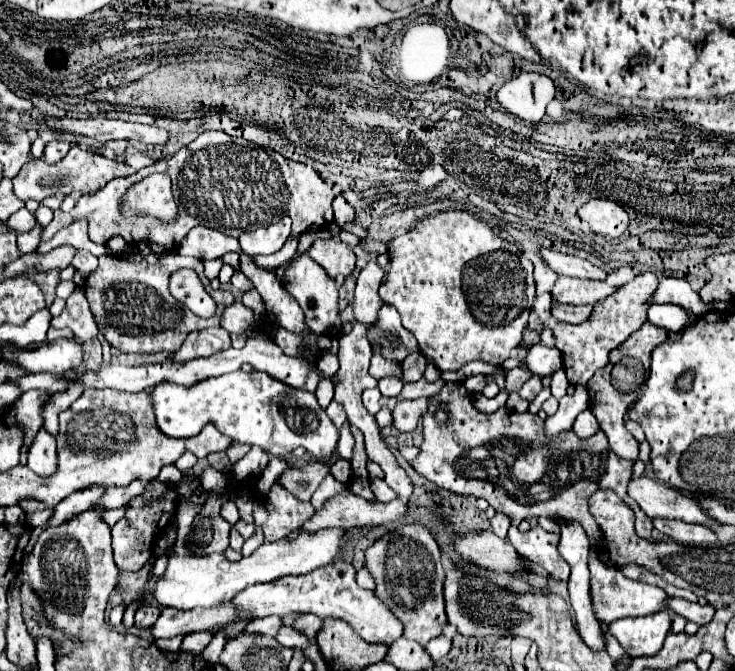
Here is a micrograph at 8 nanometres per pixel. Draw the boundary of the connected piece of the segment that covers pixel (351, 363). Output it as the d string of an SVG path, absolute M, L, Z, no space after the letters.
M356 322L350 334L344 334L344 336L338 338L338 346L340 346L340 348L338 348L338 360L340 360L338 378L340 378L340 384L335 386L333 400L340 402L340 404L344 406L350 424L358 426L358 428L364 432L368 460L380 464L380 468L382 468L384 474L386 474L386 476L384 476L386 484L388 484L402 500L408 500L410 494L412 494L412 482L410 482L410 478L406 476L406 472L400 468L400 464L396 462L396 456L392 454L392 450L390 450L390 448L386 446L386 442L382 440L380 428L378 428L378 424L376 424L376 418L364 410L362 400L360 400L360 392L362 392L362 390L366 390L368 386L378 386L378 380L368 374L368 366L370 366L370 358L372 358L372 348L370 348L370 342L366 340L366 326L360 324L360 322Z

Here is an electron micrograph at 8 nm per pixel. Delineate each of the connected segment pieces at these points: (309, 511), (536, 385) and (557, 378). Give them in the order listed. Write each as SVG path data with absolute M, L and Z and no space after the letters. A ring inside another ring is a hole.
M278 480L274 482L272 490L260 498L260 502L268 510L268 520L262 530L264 538L270 542L288 536L288 532L296 532L296 528L300 528L316 514L316 508L310 502L296 500L278 484Z
M532 376L522 388L520 388L520 396L524 398L524 400L528 400L528 402L532 402L536 396L538 396L538 392L542 390L542 384L540 384L540 378L536 378L536 376Z
M560 368L560 370L556 370L552 376L550 385L552 396L554 396L557 400L560 400L567 394L569 385L570 383L567 380L566 372L564 372L562 368Z

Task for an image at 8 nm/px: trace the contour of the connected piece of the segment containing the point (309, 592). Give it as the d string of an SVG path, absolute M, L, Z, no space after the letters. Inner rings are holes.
M336 560L334 564L328 564L328 568L318 568L316 572L304 574L304 576L282 576L280 580L266 582L266 584L254 584L252 588L246 588L232 600L232 606L240 610L250 610L254 618L278 614L288 616L292 612L314 612L316 616L332 616L346 620L358 636L362 636L370 644L392 644L402 636L402 624L392 612L374 596L372 590L362 590L354 580L356 570L352 564Z

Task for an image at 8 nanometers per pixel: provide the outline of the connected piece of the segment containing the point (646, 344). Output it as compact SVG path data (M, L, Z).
M650 322L642 324L642 328L638 332L634 332L624 344L620 344L616 350L610 352L610 362L602 370L598 370L590 378L590 382L586 384L588 394L590 394L590 410L596 416L600 428L604 430L604 434L608 436L610 448L620 458L638 460L638 442L626 430L624 414L628 412L628 408L638 398L638 388L644 384L644 380L649 374L652 351L658 344L662 344L666 338L668 338L668 332L664 328L658 328L658 326L650 324Z

